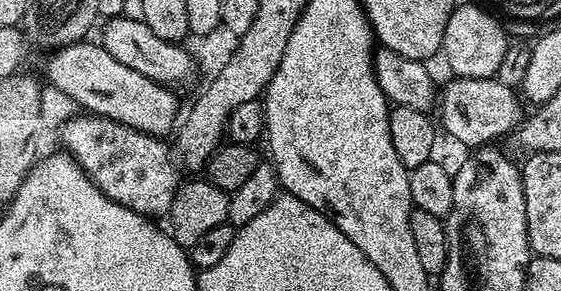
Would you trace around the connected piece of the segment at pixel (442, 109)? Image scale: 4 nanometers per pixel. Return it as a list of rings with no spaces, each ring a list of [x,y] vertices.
[[[460,76],[451,78],[444,88],[442,85],[437,96],[437,120],[442,131],[444,128],[457,143],[468,144],[468,149],[474,150],[490,145],[498,136],[510,137],[525,119],[522,103],[520,93],[502,84],[498,78]]]

